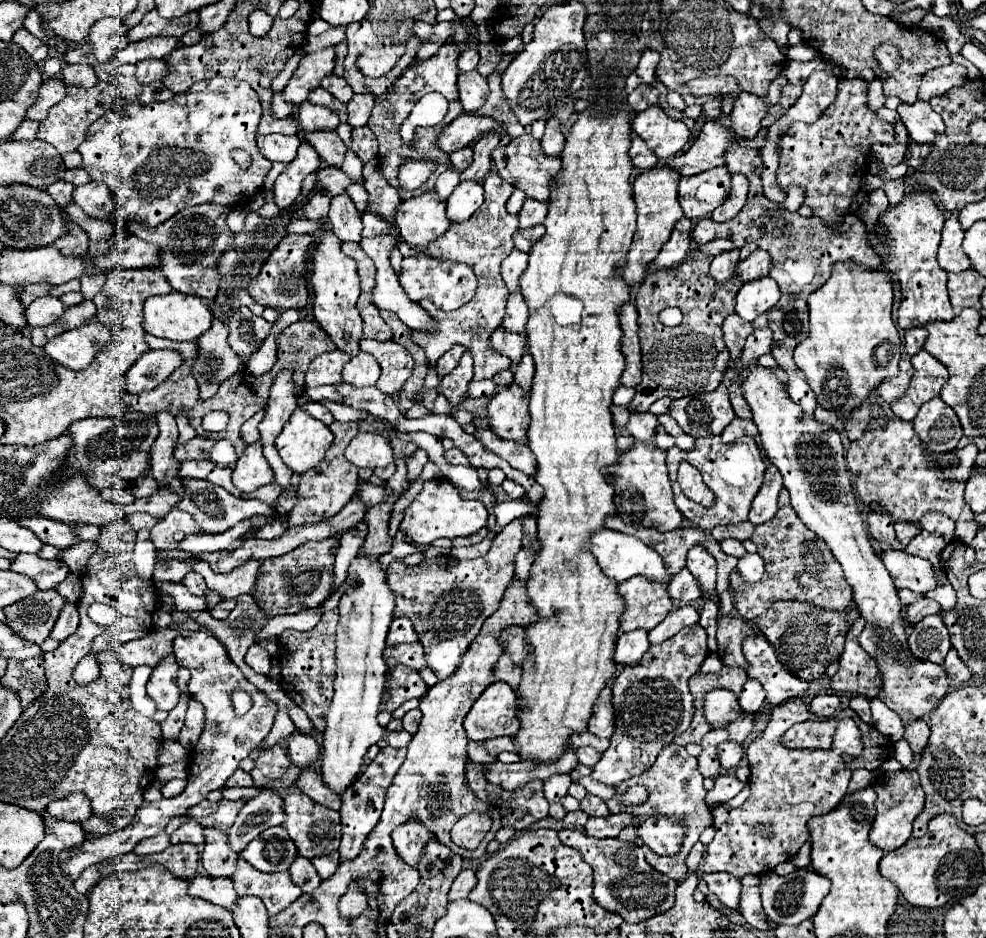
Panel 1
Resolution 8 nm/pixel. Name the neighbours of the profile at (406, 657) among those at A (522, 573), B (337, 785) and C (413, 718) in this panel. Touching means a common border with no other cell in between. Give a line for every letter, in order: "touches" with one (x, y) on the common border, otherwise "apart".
A: apart
B: touches (383, 657)
C: apart

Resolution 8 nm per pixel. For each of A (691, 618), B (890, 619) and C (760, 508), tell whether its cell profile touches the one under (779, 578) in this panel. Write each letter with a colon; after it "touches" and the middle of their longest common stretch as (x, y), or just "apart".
A: apart
B: touches (824, 541)
C: touches (776, 510)

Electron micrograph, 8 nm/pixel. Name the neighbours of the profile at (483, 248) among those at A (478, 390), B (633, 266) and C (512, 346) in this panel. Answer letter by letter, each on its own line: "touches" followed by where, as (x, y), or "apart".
A: touches (482, 379)
B: apart
C: touches (498, 350)

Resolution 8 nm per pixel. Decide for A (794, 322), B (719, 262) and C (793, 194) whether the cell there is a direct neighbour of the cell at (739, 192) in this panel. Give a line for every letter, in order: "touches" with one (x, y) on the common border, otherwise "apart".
A: touches (742, 206)
B: apart
C: apart

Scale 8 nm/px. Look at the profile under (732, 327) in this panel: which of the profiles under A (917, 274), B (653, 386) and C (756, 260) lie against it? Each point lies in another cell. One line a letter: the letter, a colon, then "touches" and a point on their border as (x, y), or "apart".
A: apart
B: touches (723, 336)
C: apart

